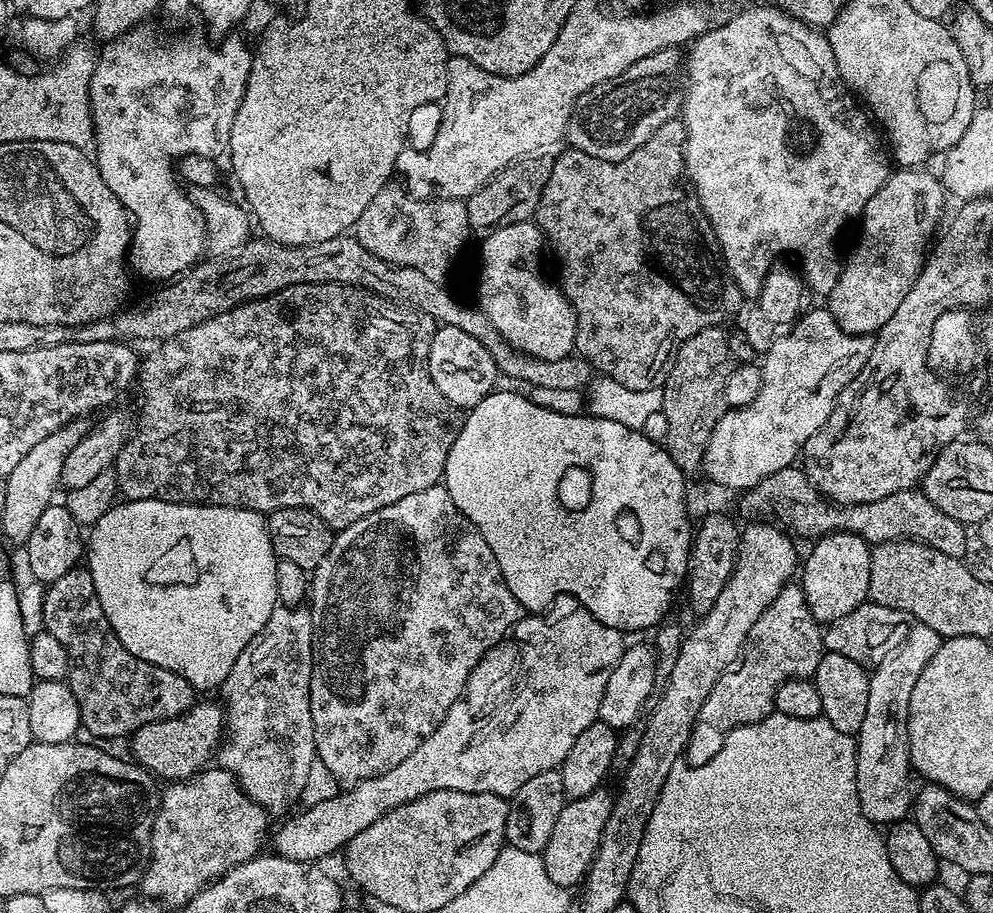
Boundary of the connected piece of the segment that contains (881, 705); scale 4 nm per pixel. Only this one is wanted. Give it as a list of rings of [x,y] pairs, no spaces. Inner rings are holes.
[[[919,622],[913,623],[900,649],[871,669],[866,718],[862,718],[862,726],[854,739],[858,802],[864,817],[877,826],[897,824],[909,815],[913,807],[914,792],[908,789],[908,772],[912,768],[908,741],[910,694],[914,694],[914,682],[918,682],[922,670],[926,670],[926,662],[938,654],[941,643],[938,630],[930,630],[930,626]]]

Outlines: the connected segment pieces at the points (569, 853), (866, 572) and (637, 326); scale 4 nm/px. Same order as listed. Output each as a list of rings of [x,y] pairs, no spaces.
[[[601,786],[595,792],[586,794],[586,798],[568,800],[562,814],[558,814],[558,823],[550,834],[550,842],[546,842],[543,850],[546,874],[550,874],[558,886],[572,890],[579,885],[588,874],[588,867],[596,857],[596,851],[602,838],[602,830],[612,813],[613,793],[607,792],[607,787]]]
[[[832,532],[819,537],[813,544],[816,545],[809,550],[808,557],[805,560],[803,557],[798,583],[804,589],[804,597],[816,623],[827,626],[846,618],[850,610],[868,600],[872,548],[865,540],[858,538],[858,534],[849,532]]]
[[[677,118],[670,122],[662,122],[634,154],[626,154],[621,160],[603,160],[594,158],[590,154],[582,154],[582,150],[571,146],[565,147],[565,152],[558,155],[552,161],[550,179],[546,182],[546,190],[542,192],[542,198],[536,207],[535,223],[544,231],[544,239],[556,251],[560,259],[560,280],[558,287],[564,292],[564,297],[570,302],[570,306],[576,315],[576,347],[575,351],[583,359],[592,365],[593,369],[601,377],[614,379],[622,386],[631,390],[654,390],[663,388],[668,372],[676,357],[676,351],[694,334],[698,334],[707,328],[715,328],[723,325],[723,320],[728,320],[740,308],[740,303],[745,303],[746,298],[740,292],[740,287],[734,282],[734,278],[724,267],[720,256],[720,244],[716,241],[716,235],[712,229],[712,223],[706,218],[702,210],[702,202],[698,198],[696,188],[692,185],[692,179],[688,176],[688,167],[684,161],[684,147],[686,146],[686,130],[683,119]]]

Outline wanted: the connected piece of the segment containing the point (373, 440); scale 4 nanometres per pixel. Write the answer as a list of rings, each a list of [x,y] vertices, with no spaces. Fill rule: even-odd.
[[[299,284],[286,286],[286,290],[278,290],[269,296],[262,296],[257,300],[248,300],[244,304],[235,304],[230,310],[218,314],[209,320],[198,322],[198,326],[190,326],[182,334],[174,334],[174,338],[159,341],[156,348],[148,357],[141,359],[138,364],[138,388],[140,384],[140,421],[135,421],[134,431],[122,446],[114,465],[116,474],[116,487],[124,500],[157,500],[171,504],[209,504],[223,508],[245,508],[261,514],[267,514],[283,508],[309,508],[318,518],[322,518],[333,530],[339,530],[358,522],[358,518],[366,518],[366,514],[374,514],[386,506],[394,506],[394,502],[402,502],[402,498],[409,494],[418,494],[418,490],[426,490],[441,483],[444,478],[446,458],[464,426],[465,413],[458,406],[451,404],[434,386],[434,378],[430,378],[430,342],[437,330],[437,323],[430,318],[430,314],[422,314],[413,308],[405,308],[403,304],[395,304],[365,288],[355,288],[349,284]]]

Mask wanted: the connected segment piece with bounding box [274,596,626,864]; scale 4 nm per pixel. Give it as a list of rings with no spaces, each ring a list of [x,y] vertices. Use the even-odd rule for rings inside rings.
[[[558,596],[553,600],[551,608],[539,614],[525,615],[516,624],[520,630],[511,632],[518,632],[520,638],[526,640],[524,680],[516,680],[516,688],[510,688],[508,692],[510,696],[506,696],[502,706],[496,706],[492,714],[490,712],[482,714],[482,716],[492,716],[492,718],[496,716],[500,718],[500,714],[512,714],[508,722],[500,724],[500,720],[498,722],[492,720],[490,726],[494,730],[488,728],[488,732],[478,732],[480,722],[474,722],[470,726],[470,722],[466,720],[466,714],[460,708],[460,699],[456,700],[454,706],[450,706],[446,718],[442,718],[438,730],[434,730],[430,738],[422,741],[418,750],[410,754],[410,758],[402,758],[401,761],[396,762],[394,770],[386,770],[386,774],[381,776],[369,775],[366,782],[353,784],[347,790],[340,790],[336,796],[327,799],[326,802],[310,805],[292,814],[297,814],[297,816],[289,815],[287,817],[289,820],[276,832],[275,855],[303,864],[324,862],[320,860],[334,855],[335,852],[337,855],[344,845],[350,842],[350,838],[354,838],[354,834],[362,834],[362,830],[378,822],[382,814],[406,802],[414,802],[414,798],[422,798],[434,790],[485,792],[510,798],[518,790],[522,790],[522,786],[530,782],[530,778],[542,774],[542,770],[559,769],[566,754],[570,754],[570,746],[574,746],[578,734],[582,734],[582,730],[586,730],[586,726],[590,726],[599,717],[602,694],[606,694],[606,682],[610,682],[612,668],[618,666],[622,658],[626,647],[625,637],[618,630],[598,622],[598,618],[594,618],[594,614],[590,614],[590,610],[578,603],[573,596]],[[512,690],[522,690],[520,704],[526,702],[528,708],[514,708]]]

